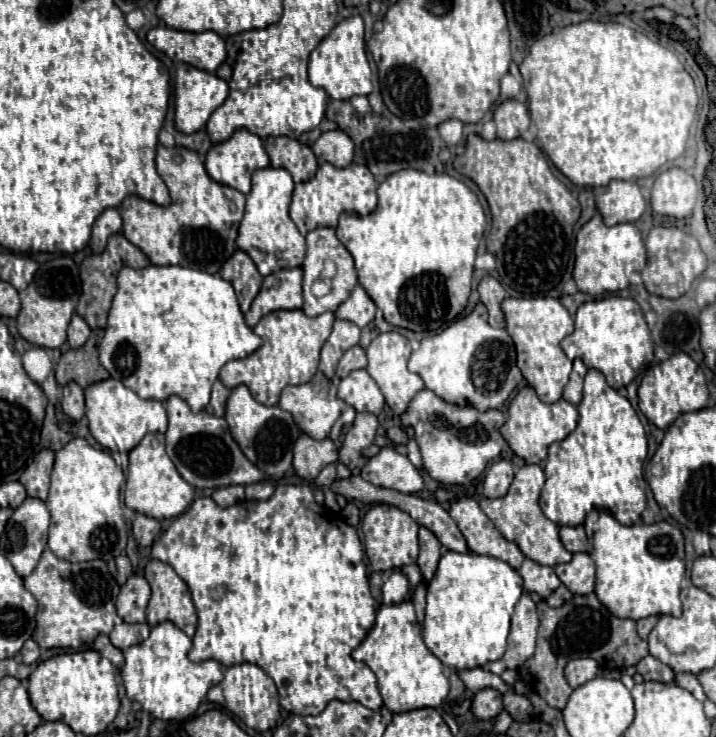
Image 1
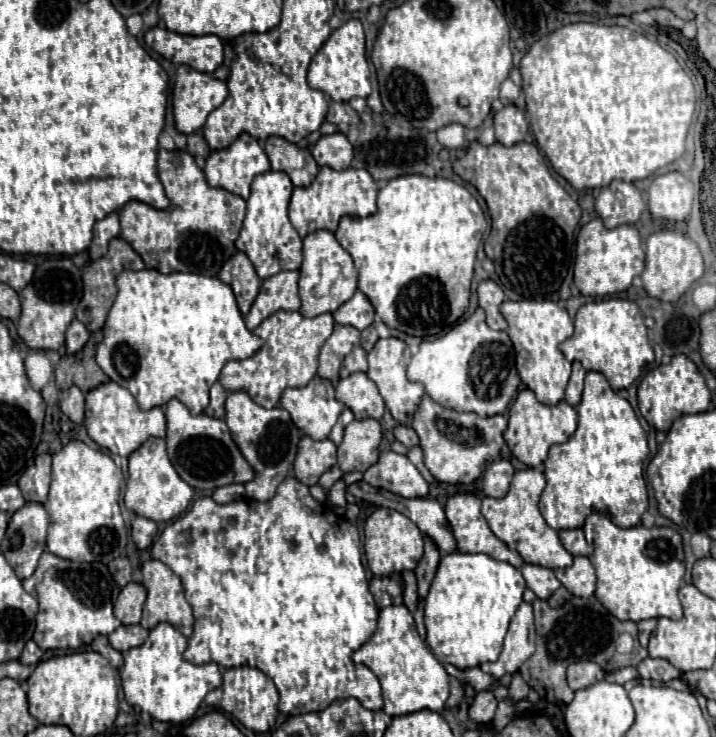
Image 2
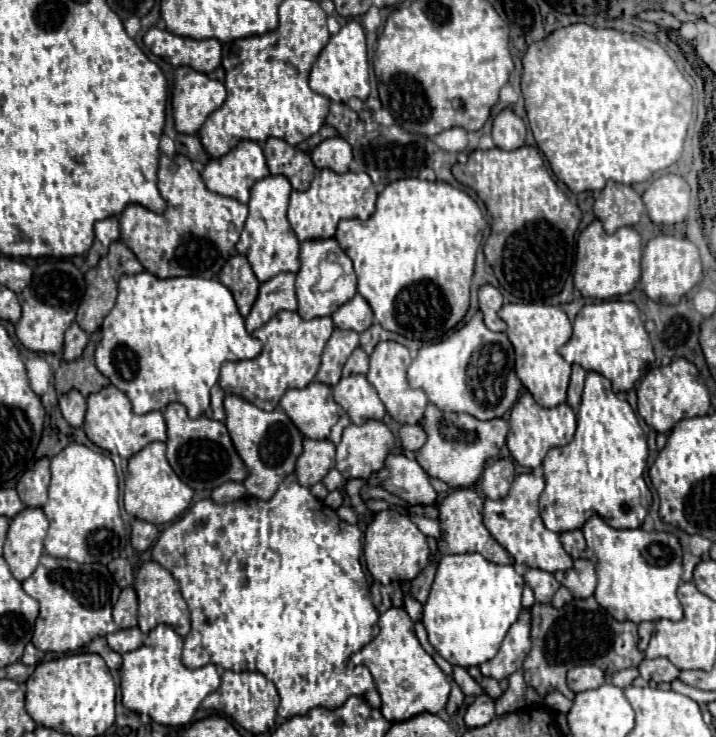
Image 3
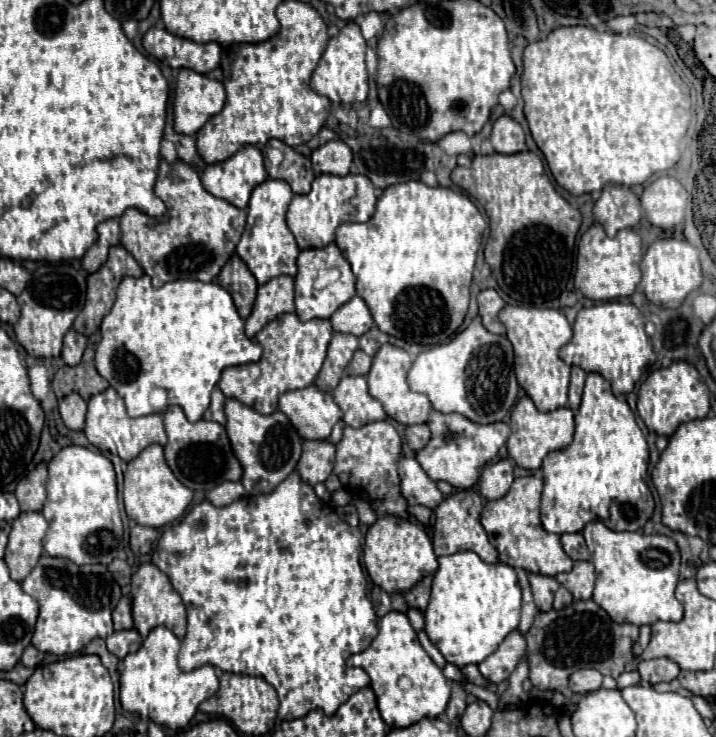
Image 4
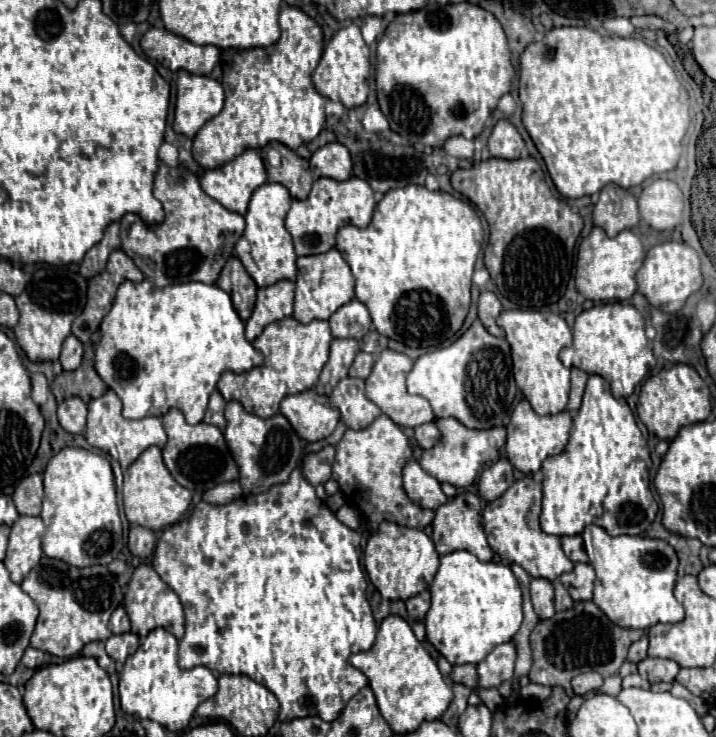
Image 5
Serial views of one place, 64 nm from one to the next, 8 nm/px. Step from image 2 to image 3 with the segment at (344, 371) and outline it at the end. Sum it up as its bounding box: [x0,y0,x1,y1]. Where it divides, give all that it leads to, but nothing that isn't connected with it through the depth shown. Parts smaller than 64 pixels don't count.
[342,348,368,376]

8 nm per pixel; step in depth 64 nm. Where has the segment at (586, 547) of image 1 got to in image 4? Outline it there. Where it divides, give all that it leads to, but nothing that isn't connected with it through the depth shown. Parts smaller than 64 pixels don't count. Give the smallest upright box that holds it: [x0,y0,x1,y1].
[560,532,590,560]

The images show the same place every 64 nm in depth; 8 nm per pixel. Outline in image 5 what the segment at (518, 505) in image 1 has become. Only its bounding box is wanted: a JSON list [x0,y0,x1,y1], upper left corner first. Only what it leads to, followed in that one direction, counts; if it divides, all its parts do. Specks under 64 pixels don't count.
[484,476,574,580]

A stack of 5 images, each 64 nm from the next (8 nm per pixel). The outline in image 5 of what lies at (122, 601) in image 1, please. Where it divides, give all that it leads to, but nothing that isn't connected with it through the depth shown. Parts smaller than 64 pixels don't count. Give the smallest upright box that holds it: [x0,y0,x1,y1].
[110,604,130,634]

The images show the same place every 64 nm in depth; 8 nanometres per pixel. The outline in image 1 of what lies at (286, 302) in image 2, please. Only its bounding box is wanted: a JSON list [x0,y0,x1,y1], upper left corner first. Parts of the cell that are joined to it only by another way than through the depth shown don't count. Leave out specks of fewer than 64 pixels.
[246,268,302,328]

